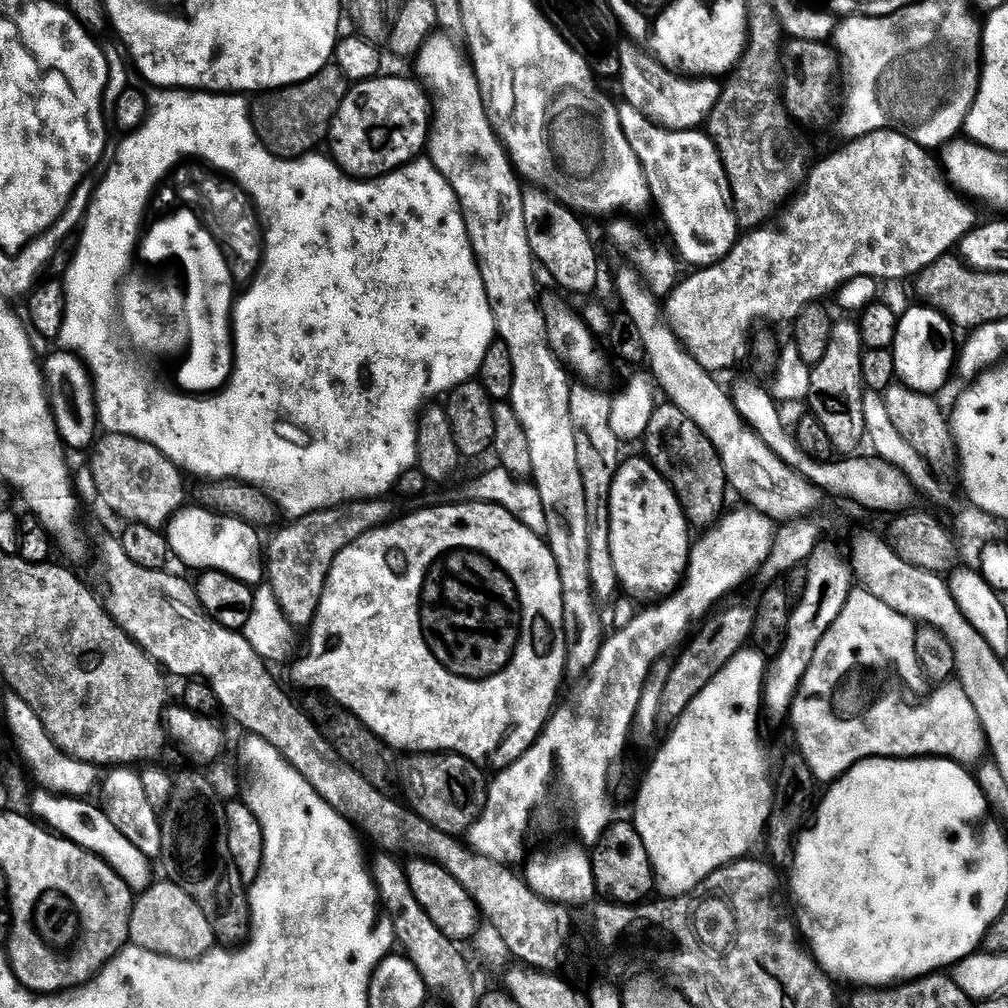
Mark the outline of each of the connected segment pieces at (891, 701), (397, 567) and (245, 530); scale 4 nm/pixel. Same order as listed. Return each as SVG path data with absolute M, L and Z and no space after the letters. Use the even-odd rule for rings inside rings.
M854 590L850 593L849 600L838 614L837 620L825 630L820 640L815 641L808 669L796 691L800 704L792 704L791 707L796 712L796 721L792 724L800 724L800 708L804 708L804 724L808 728L814 728L814 724L822 722L826 716L848 726L862 726L864 734L858 734L860 744L862 740L874 744L870 746L873 758L939 758L955 760L957 764L965 766L975 765L985 755L986 737L974 710L974 702L970 702L970 698L959 686L940 686L932 690L936 692L928 692L930 683L915 653L917 625L909 616L898 614L898 610L890 610L890 606L886 606L886 602L879 600L871 590L863 591ZM944 744L960 744L960 752L956 752L956 748L948 752Z
M466 503L470 504L444 504L441 508L424 508L421 512L406 517L405 520L400 520L401 518L393 519L384 527L376 528L373 532L367 532L362 538L358 538L353 544L346 546L346 550L342 550L342 554L338 554L338 558L334 558L334 566L330 566L332 578L327 579L326 586L320 592L320 605L316 611L316 617L310 622L312 637L308 640L308 656L302 657L293 666L292 680L296 684L301 684L304 688L312 688L308 690L319 690L321 693L327 694L335 703L341 704L346 711L354 713L366 727L374 730L374 734L378 734L378 738L386 741L393 750L399 750L401 753L404 751L404 754L455 752L457 756L465 756L470 762L474 762L482 769L498 768L497 770L505 770L511 767L516 760L526 756L529 750L540 740L540 731L547 726L548 719L552 716L552 707L555 706L556 699L560 696L560 683L564 684L566 680L564 670L567 666L568 642L566 630L564 629L562 578L556 580L559 564L555 560L554 554L548 556L549 552L544 552L544 548L540 548L540 543L545 541L545 537L541 533L531 532L514 513L507 512L506 509L508 508L501 506L499 503Z
M202 506L195 507L182 508L168 521L164 535L168 539L169 551L196 572L228 573L249 586L262 584L266 572L261 569L262 540L260 544L257 527L231 515L220 515Z

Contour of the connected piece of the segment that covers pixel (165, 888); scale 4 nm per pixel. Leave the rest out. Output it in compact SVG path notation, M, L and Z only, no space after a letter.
M155 881L139 893L132 908L131 945L178 960L196 960L215 947L216 937L205 912L175 881Z

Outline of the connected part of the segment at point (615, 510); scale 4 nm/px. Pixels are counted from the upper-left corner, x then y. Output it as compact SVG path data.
M647 458L625 459L614 478L610 494L610 554L614 554L614 570L621 585L625 589L633 588L636 592L671 593L684 580L688 570L688 531L688 517L684 515L684 507L675 489L668 483L665 473Z

